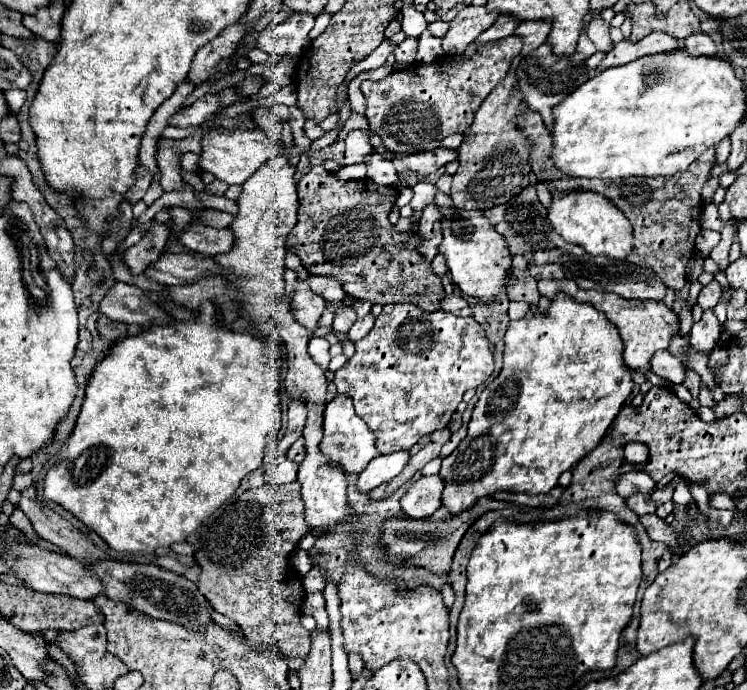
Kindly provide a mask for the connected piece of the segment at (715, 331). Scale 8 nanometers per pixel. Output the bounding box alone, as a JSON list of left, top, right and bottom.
[689,309,721,353]

